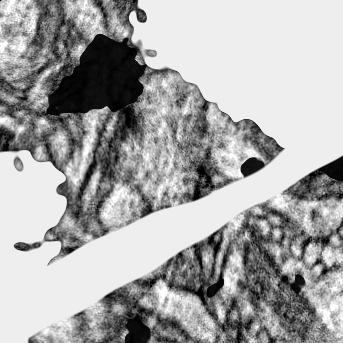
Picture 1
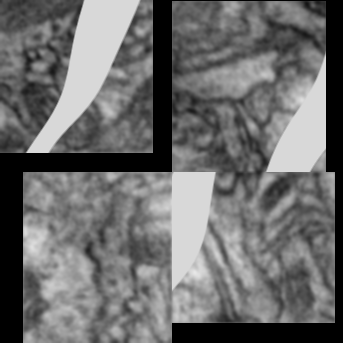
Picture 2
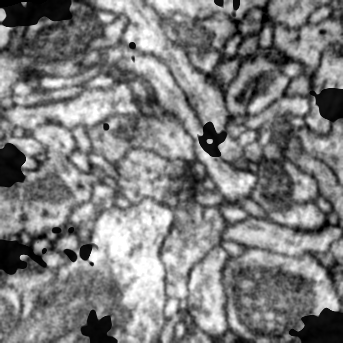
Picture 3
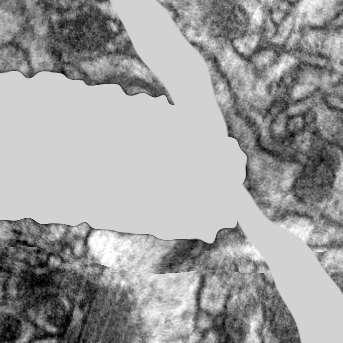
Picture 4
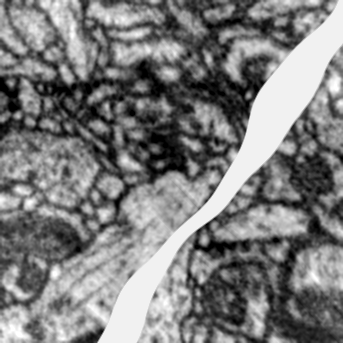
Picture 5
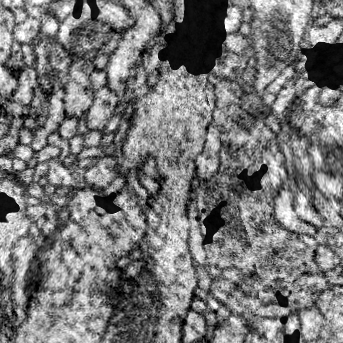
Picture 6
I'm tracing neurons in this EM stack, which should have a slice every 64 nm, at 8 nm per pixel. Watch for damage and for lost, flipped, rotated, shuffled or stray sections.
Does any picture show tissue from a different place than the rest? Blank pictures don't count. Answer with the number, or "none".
6

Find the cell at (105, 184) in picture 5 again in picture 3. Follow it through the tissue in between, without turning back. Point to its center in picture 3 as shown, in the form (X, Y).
(85, 213)

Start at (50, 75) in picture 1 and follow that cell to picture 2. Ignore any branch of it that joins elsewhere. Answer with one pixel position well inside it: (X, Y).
(303, 290)

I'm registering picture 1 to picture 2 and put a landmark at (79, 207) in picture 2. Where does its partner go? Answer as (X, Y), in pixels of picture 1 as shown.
(166, 97)

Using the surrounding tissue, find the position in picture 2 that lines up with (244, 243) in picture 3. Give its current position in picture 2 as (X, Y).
(145, 220)

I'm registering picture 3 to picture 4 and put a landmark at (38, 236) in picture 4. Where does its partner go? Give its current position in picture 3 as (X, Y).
(40, 221)

